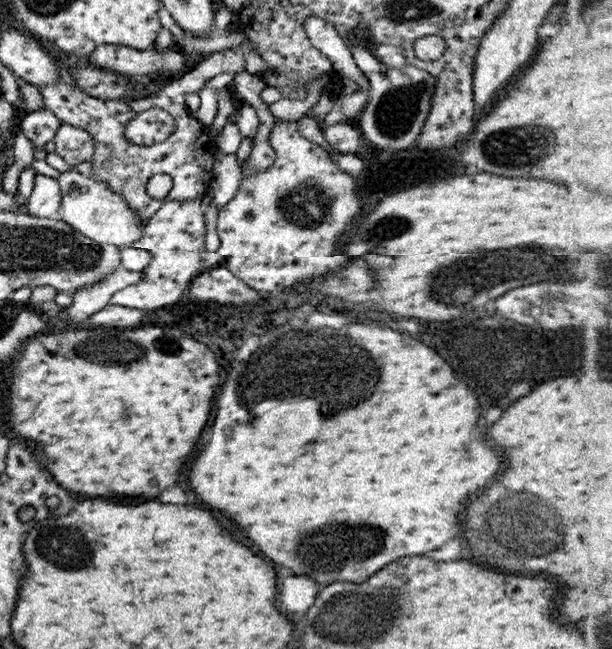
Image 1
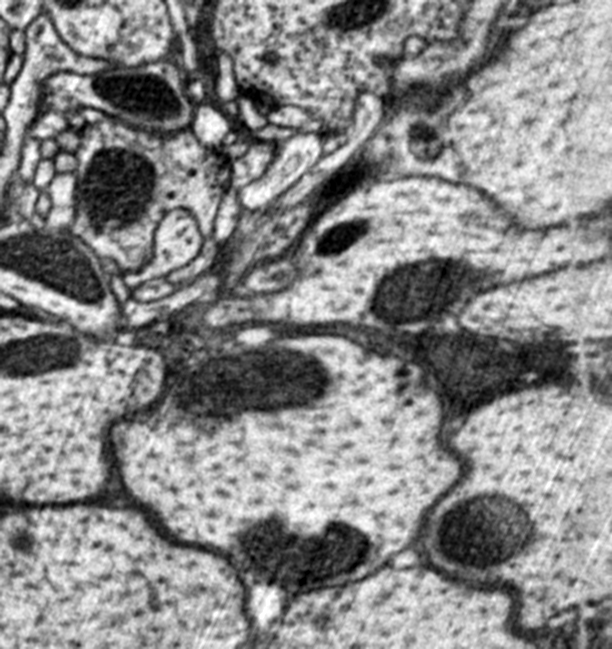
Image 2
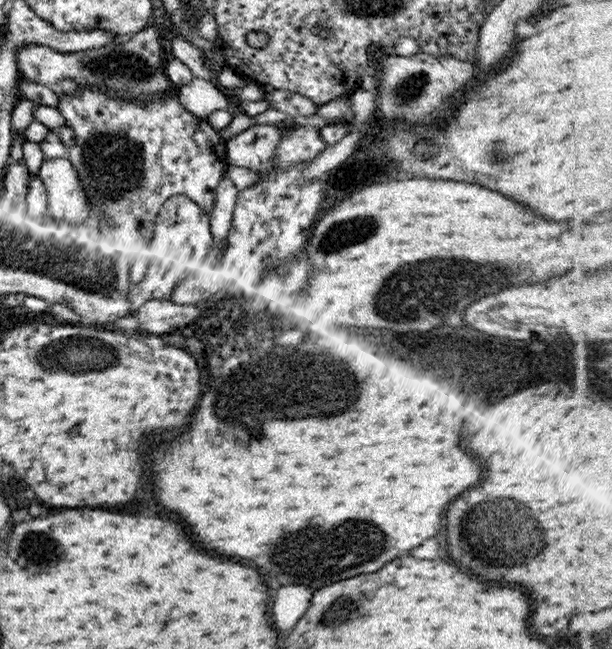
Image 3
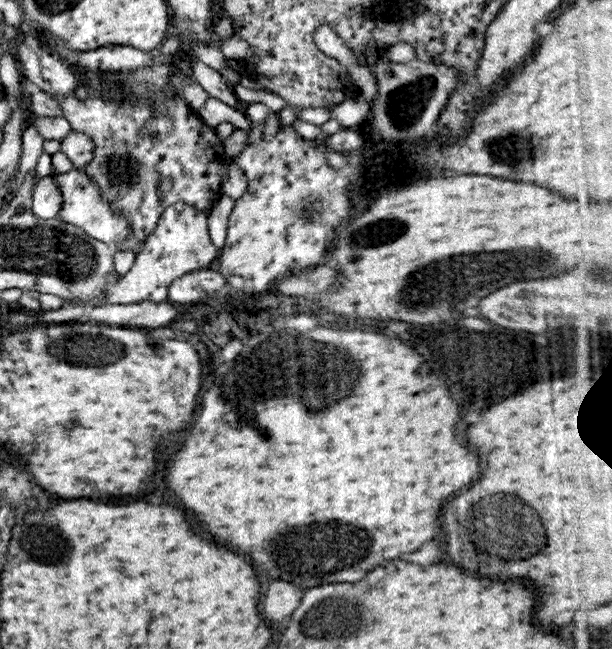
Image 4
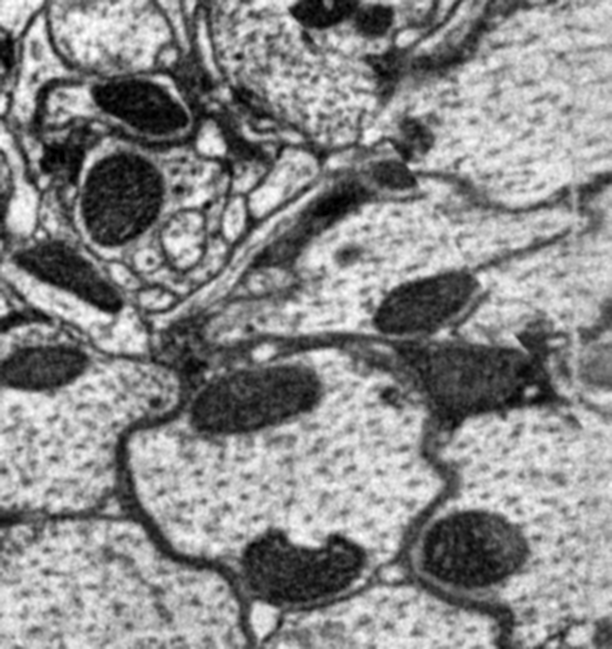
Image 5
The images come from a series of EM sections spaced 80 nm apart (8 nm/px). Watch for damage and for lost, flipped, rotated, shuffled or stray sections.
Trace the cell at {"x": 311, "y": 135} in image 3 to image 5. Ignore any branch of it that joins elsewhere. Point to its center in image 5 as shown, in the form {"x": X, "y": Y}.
{"x": 295, "y": 168}

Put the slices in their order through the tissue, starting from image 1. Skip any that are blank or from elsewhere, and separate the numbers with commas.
1, 4, 3, 2, 5

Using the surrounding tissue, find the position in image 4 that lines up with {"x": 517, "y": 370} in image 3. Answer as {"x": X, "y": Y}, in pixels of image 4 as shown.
{"x": 518, "y": 368}

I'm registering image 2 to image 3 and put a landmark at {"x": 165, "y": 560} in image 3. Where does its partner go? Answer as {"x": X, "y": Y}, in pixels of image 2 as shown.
{"x": 150, "y": 548}

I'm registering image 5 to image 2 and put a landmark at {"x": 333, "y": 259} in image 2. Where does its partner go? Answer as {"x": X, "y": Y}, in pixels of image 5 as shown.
{"x": 348, "y": 273}

